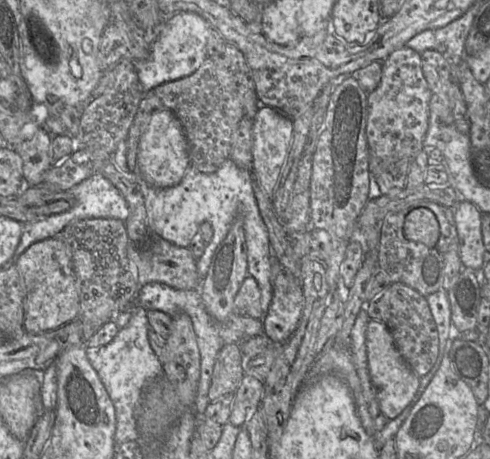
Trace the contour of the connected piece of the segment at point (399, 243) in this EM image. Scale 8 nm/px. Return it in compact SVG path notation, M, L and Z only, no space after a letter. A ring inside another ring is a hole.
M416 201L403 210L389 215L380 223L380 242L377 250L377 261L378 271L386 272L390 276L392 283L401 283L409 286L425 297L438 291L445 291L450 279L463 270L470 270L464 266L459 255L456 226L449 223L444 207L432 201ZM419 208L431 210L439 222L439 240L432 248L406 239L403 233L406 216L411 211Z

